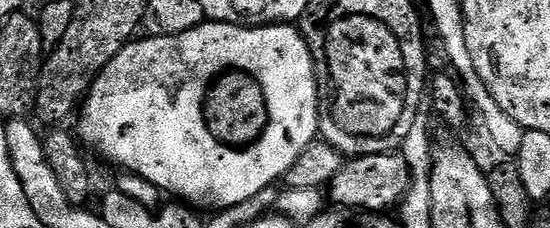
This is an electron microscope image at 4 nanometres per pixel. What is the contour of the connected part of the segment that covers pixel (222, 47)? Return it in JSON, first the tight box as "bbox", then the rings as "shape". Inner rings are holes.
{"bbox":[78,20,320,211],"shape":[[[205,20],[203,25],[194,27],[190,31],[182,31],[182,35],[170,35],[169,37],[153,37],[148,35],[145,38],[145,41],[136,39],[125,45],[124,49],[118,51],[118,55],[114,55],[112,62],[92,82],[92,88],[88,90],[88,95],[82,102],[82,112],[79,114],[79,117],[81,117],[78,137],[89,150],[91,150],[90,148],[97,149],[106,160],[113,160],[120,164],[119,168],[121,170],[137,173],[140,177],[145,177],[150,183],[154,183],[154,187],[158,187],[161,194],[168,195],[168,193],[173,193],[176,196],[173,198],[179,199],[181,202],[187,203],[189,206],[195,207],[200,211],[205,211],[204,209],[232,209],[235,205],[244,205],[251,197],[258,196],[263,189],[268,189],[275,181],[279,182],[283,179],[290,171],[290,167],[294,167],[294,159],[298,159],[298,155],[302,155],[302,151],[306,151],[306,147],[310,142],[317,140],[320,131],[320,89],[316,85],[316,61],[312,58],[310,47],[304,41],[303,33],[300,32],[295,24],[277,23],[275,25],[253,25],[249,27],[245,24],[231,25],[225,21]]]}

